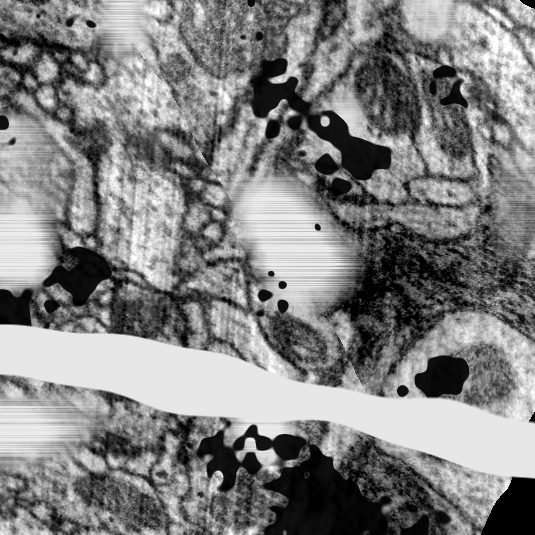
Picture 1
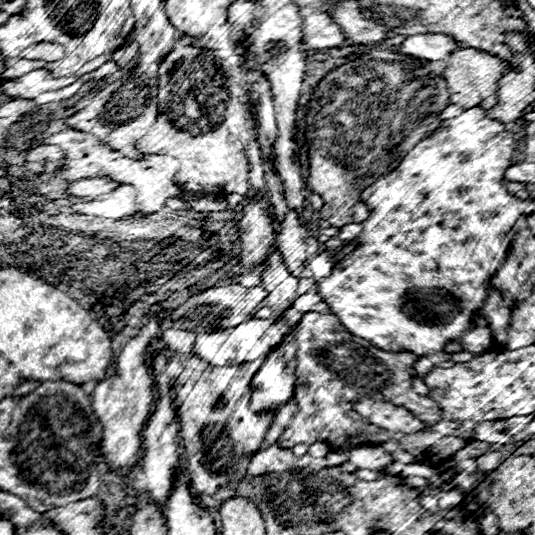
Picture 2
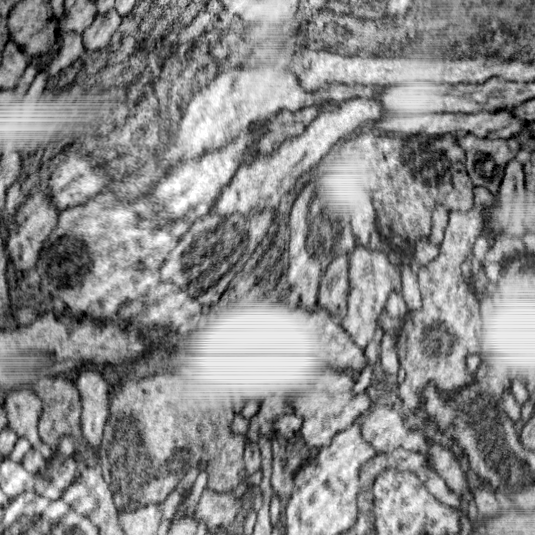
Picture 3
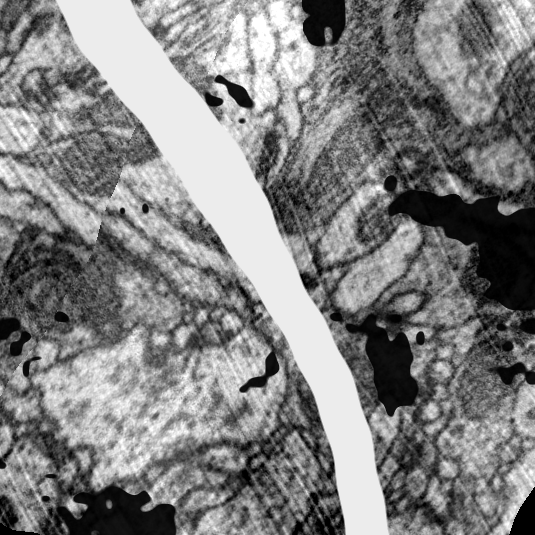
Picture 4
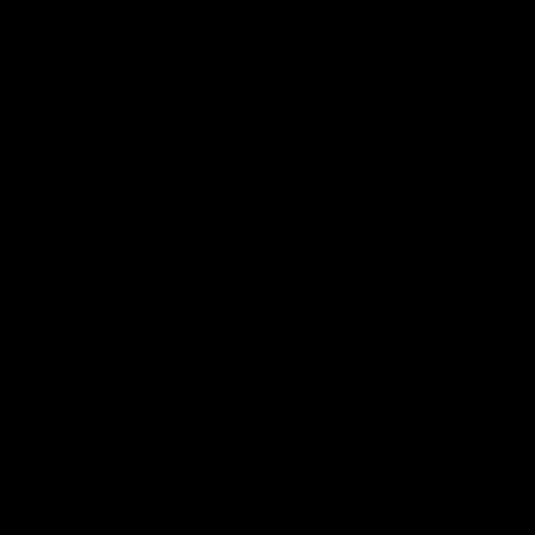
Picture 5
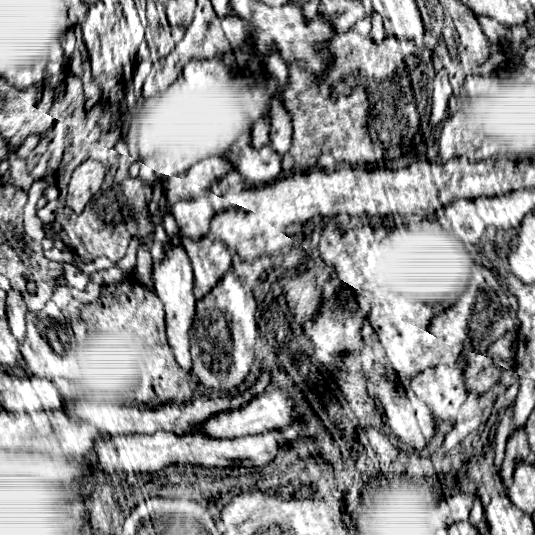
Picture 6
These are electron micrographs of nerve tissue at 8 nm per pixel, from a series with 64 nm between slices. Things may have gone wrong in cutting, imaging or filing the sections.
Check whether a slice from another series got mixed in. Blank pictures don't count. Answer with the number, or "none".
none

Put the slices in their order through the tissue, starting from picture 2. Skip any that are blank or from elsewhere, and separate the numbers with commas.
2, 4, 1, 6, 3

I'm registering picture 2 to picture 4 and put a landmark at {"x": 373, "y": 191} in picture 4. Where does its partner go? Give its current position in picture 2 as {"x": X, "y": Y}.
{"x": 196, "y": 299}

